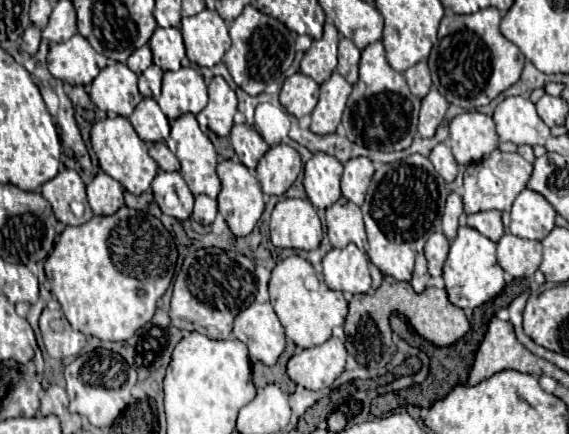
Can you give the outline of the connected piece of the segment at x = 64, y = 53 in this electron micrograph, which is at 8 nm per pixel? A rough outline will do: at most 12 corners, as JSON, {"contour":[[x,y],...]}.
{"contour":[[80,34],[52,44],[50,74],[92,84],[108,58]]}

